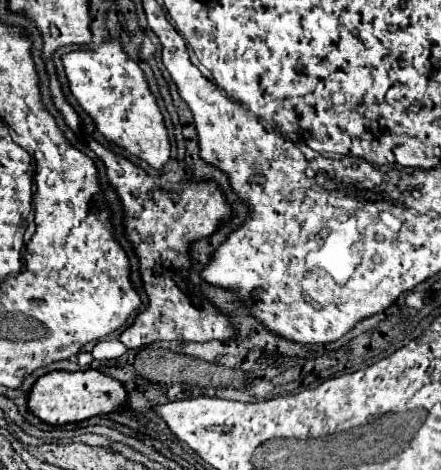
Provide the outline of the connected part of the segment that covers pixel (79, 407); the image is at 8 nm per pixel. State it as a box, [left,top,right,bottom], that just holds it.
[28,369,128,425]

